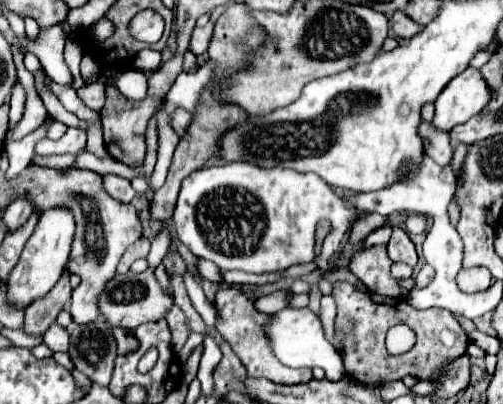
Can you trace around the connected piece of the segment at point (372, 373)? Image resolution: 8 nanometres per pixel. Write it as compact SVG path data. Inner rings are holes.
M335 282L333 298L337 304L337 318L335 318L335 338L343 344L341 358L345 372L359 380L361 384L385 384L391 380L401 380L403 376L415 376L419 380L429 380L441 364L463 356L467 352L467 332L457 322L455 314L445 308L429 308L429 310L415 310L411 308L405 298L389 298L379 294L369 294L349 282ZM407 324L415 336L415 346L401 356L391 356L385 350L385 334L391 326Z

